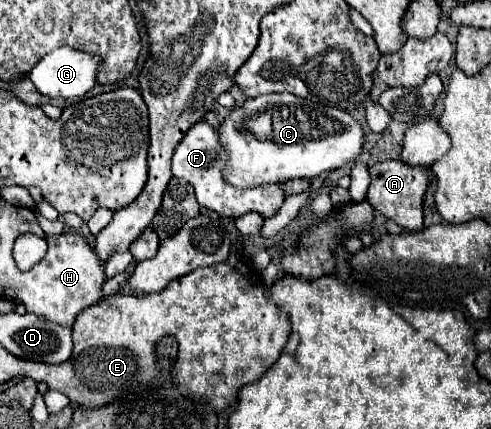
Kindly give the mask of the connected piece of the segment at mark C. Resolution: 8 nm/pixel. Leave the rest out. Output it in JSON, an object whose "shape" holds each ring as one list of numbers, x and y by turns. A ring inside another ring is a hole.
{"shape":[[290,93,260,95,248,99,218,127,220,141,230,159,224,169,224,179,234,187,256,187,288,179,314,179,352,163,362,153,366,143,364,129,356,117,320,103,310,103],[264,123,266,131,260,131]]}

